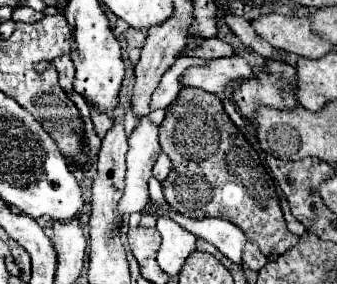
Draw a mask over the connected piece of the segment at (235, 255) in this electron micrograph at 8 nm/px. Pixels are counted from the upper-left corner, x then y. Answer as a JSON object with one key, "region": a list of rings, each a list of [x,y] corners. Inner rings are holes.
{"region":[[[151,201],[147,203],[147,207],[143,211],[151,213],[151,215],[157,215],[157,211],[167,213],[171,219],[175,219],[189,233],[213,243],[229,261],[233,261],[235,265],[243,265],[241,255],[243,255],[243,247],[247,243],[247,237],[231,221],[227,221],[227,219],[189,219],[189,217],[183,217],[183,215],[171,211],[171,207],[159,209],[159,207],[151,205]]]}

